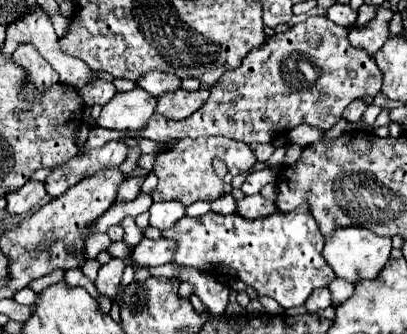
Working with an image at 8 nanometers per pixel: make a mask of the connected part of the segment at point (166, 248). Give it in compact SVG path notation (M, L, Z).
M143 238L133 248L133 260L139 266L161 266L161 264L173 262L175 250L177 250L175 240L169 240L169 238L159 238L159 240Z

